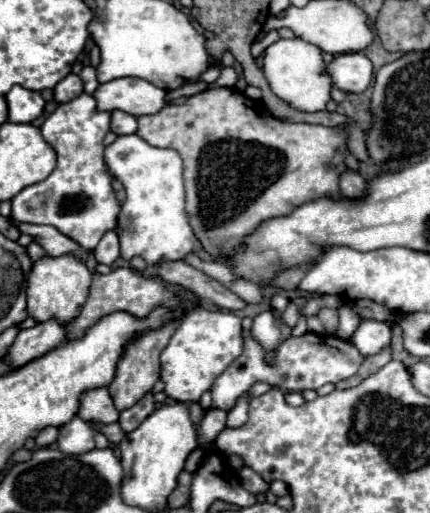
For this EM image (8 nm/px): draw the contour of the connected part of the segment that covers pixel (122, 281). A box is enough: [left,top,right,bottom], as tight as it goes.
[66,269,178,339]

